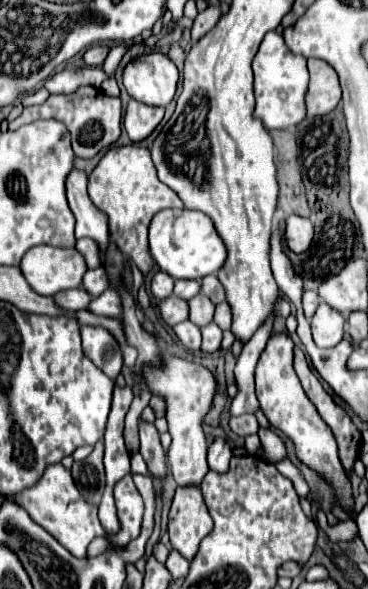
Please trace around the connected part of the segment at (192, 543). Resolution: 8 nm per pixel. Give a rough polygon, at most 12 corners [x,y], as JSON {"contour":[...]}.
{"contour":[[179,486],[169,512],[175,550],[193,560],[213,520],[199,486]]}

